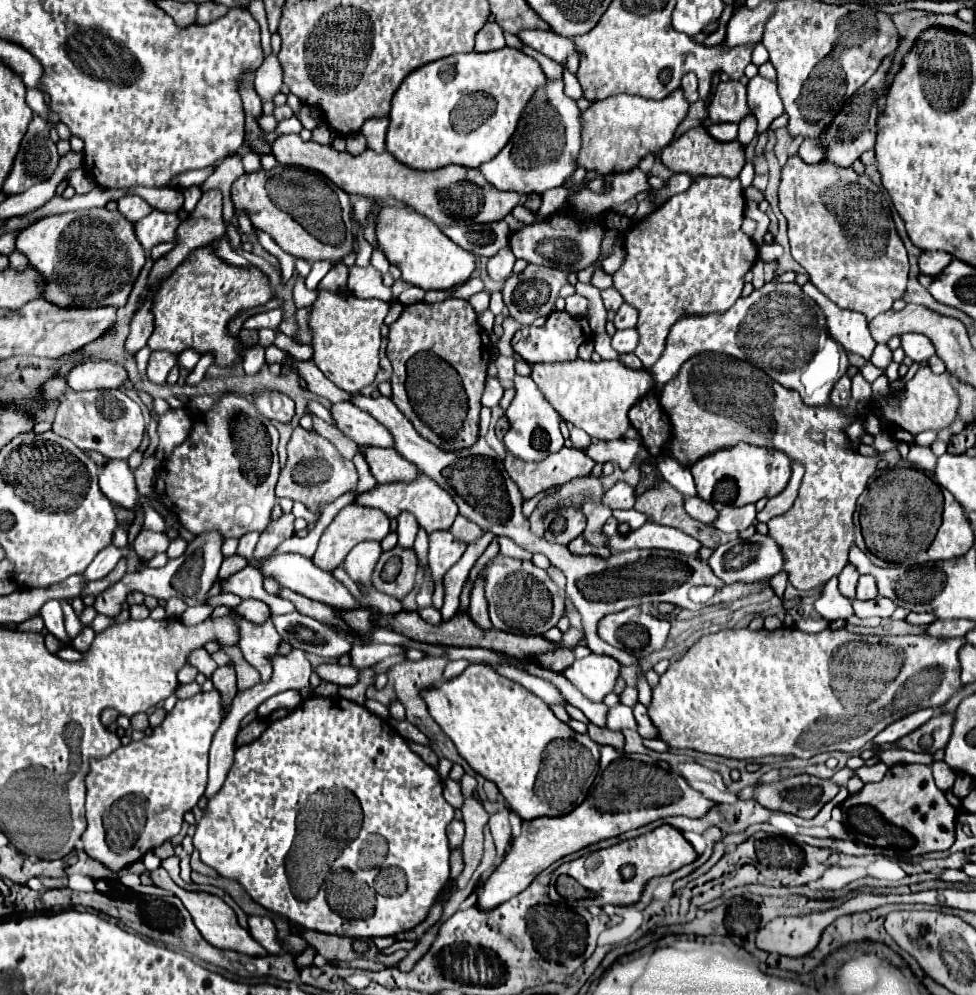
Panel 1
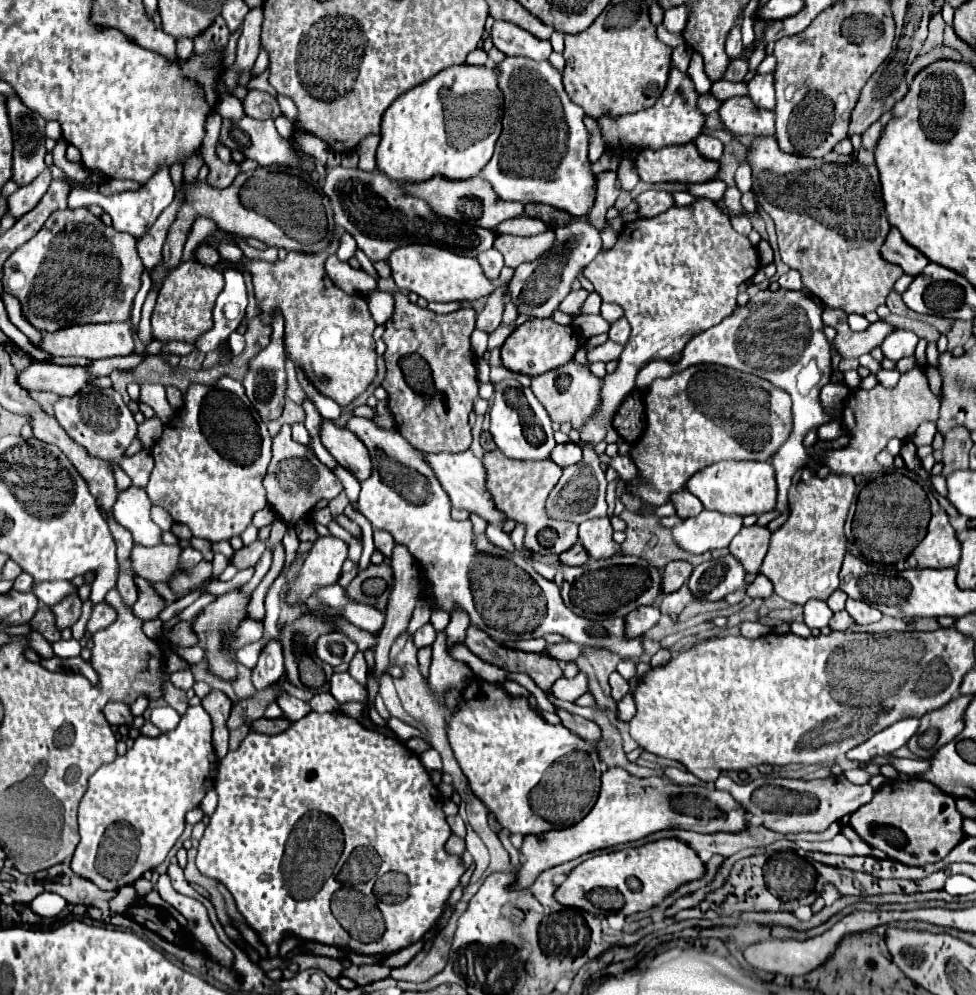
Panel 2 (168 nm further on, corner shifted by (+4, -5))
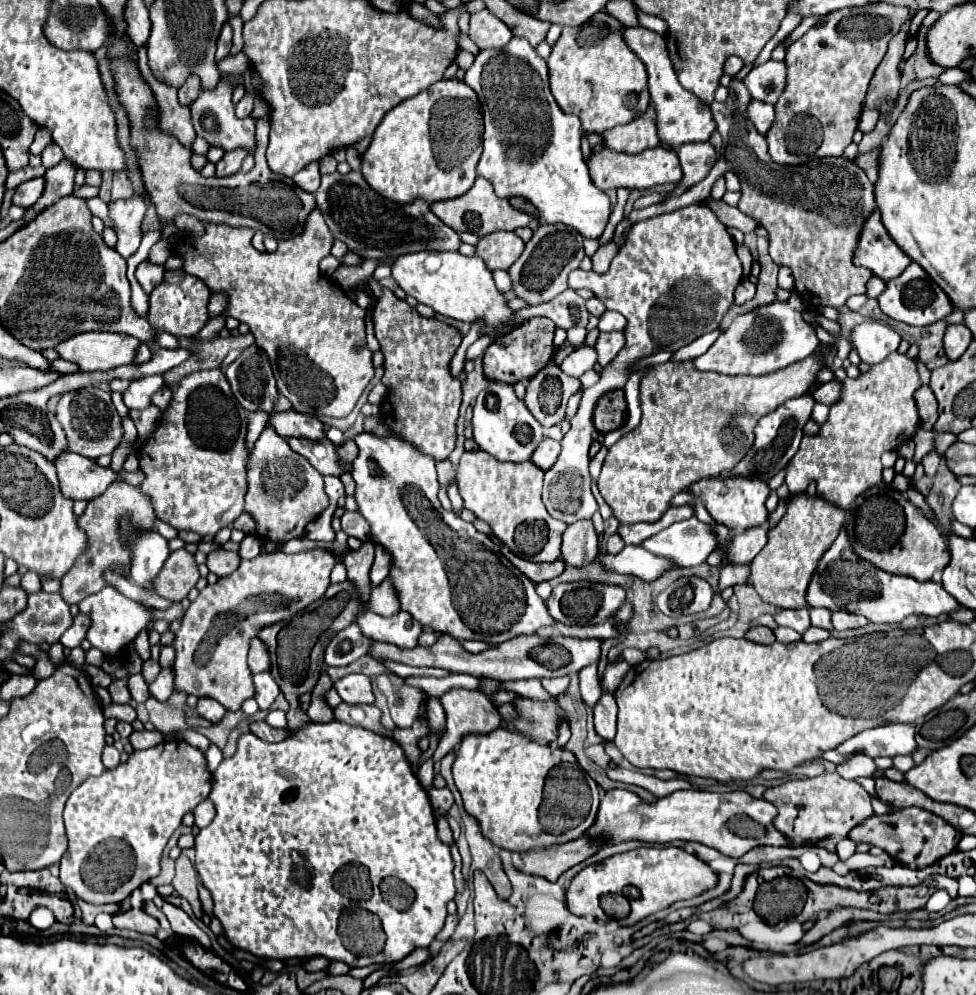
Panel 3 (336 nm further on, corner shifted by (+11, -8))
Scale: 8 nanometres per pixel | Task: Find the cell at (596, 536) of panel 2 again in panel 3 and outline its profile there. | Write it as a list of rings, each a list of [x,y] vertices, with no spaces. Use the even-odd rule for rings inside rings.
[[[579,520],[563,533],[561,557],[565,565],[589,565],[599,553],[599,537],[591,520]]]

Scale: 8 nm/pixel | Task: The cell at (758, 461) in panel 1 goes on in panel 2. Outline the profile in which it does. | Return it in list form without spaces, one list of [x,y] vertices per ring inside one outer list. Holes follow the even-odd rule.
[[[718,462],[710,468],[704,468],[702,472],[696,472],[688,484],[686,490],[692,492],[706,510],[716,510],[722,514],[736,514],[736,516],[748,516],[748,514],[764,514],[774,510],[776,506],[776,480],[774,480],[774,468],[770,462]]]

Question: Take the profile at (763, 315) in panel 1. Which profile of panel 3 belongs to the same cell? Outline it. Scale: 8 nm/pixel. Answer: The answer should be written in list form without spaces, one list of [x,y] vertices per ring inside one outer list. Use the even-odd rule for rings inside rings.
[[[791,291],[791,297],[787,301],[773,301],[749,313],[743,313],[735,317],[729,329],[721,333],[709,351],[701,357],[695,357],[693,363],[701,371],[715,371],[723,375],[767,375],[791,363],[803,361],[819,347],[815,329],[803,319],[805,311],[807,307],[799,295]]]

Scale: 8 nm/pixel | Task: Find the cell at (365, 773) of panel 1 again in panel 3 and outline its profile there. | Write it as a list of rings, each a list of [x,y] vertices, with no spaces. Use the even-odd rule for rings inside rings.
[[[329,721],[329,723],[307,723],[299,731],[291,733],[279,743],[269,743],[253,733],[245,733],[237,741],[237,751],[233,757],[223,759],[217,771],[213,773],[213,789],[209,793],[209,799],[213,801],[217,815],[211,825],[199,831],[195,837],[195,869],[199,873],[201,883],[211,891],[211,897],[215,901],[215,917],[221,921],[227,939],[237,949],[245,949],[257,957],[267,959],[291,959],[291,957],[327,957],[331,961],[343,961],[349,967],[365,967],[371,963],[391,963],[407,957],[417,947],[429,947],[433,937],[441,931],[447,909],[445,905],[455,897],[455,885],[453,885],[453,869],[455,861],[451,857],[451,849],[439,841],[437,827],[435,827],[435,815],[429,801],[427,791],[421,787],[419,779],[415,777],[411,763],[407,761],[403,749],[399,743],[391,737],[379,735],[375,731],[347,725],[341,721]],[[353,949],[369,949],[371,959],[361,959],[361,955],[351,955]]]

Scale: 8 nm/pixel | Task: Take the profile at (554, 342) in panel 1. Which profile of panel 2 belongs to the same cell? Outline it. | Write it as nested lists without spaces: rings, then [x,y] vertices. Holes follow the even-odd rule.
[[[532,318],[526,324],[518,326],[502,344],[502,366],[516,374],[528,374],[528,376],[540,376],[552,368],[558,368],[574,358],[574,352],[578,350],[580,338],[574,334],[572,326],[560,326],[552,318]]]

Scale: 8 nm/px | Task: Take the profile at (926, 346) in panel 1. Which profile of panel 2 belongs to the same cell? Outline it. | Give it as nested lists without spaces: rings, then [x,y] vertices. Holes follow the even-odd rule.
[[[898,328],[898,330],[890,332],[890,334],[884,338],[884,342],[880,344],[880,348],[882,348],[884,358],[896,362],[896,360],[900,360],[900,358],[904,358],[904,356],[914,356],[916,344],[918,344],[918,336],[916,336],[914,332]]]

